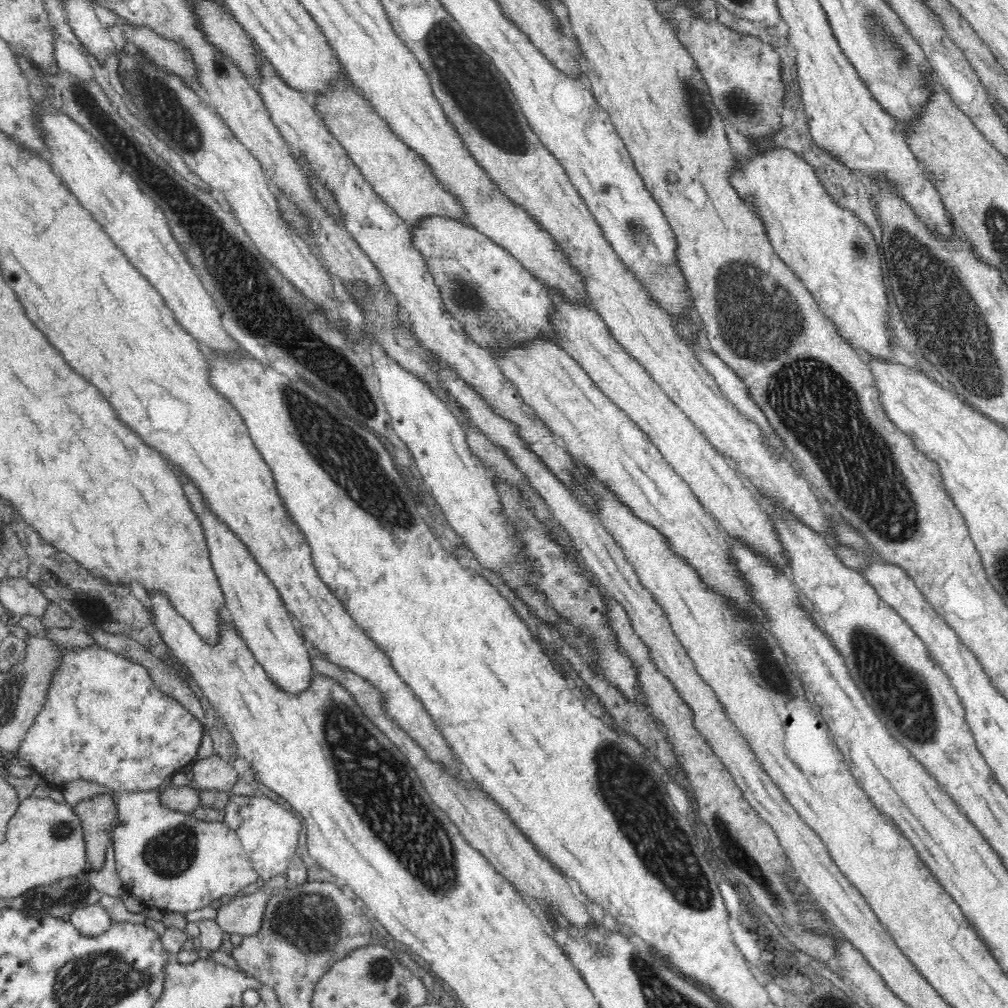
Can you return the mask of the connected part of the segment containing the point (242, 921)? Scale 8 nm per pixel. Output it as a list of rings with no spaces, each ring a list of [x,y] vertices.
[[[261,890],[249,895],[234,896],[217,909],[215,921],[223,931],[230,934],[253,935],[261,927],[268,899],[269,896]]]

